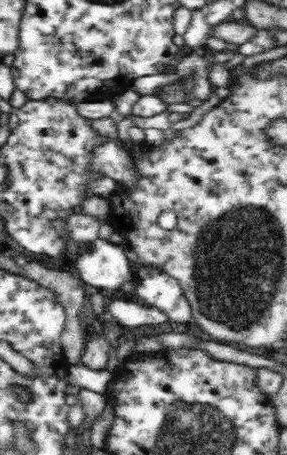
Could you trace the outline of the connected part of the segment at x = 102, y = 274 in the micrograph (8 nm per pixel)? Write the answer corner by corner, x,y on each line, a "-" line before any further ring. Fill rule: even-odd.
97,237
76,261
77,273
86,284
124,289
133,283
132,262
122,245

